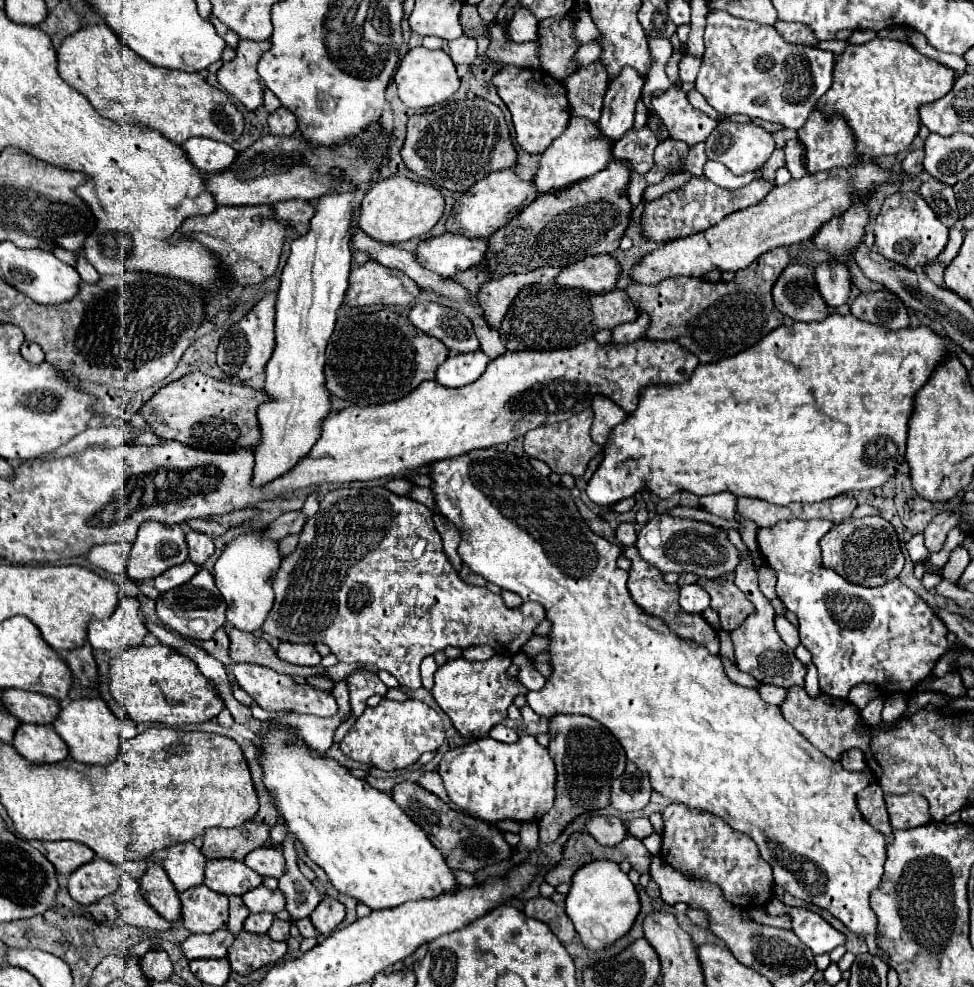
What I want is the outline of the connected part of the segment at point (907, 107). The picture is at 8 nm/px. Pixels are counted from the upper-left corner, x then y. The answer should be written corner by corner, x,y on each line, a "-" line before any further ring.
892,38
848,46
836,60
832,88
816,104
826,114
842,114
858,140
858,152
868,158
898,154
910,148
920,130
918,108
940,100
956,82
956,72
922,56
910,44

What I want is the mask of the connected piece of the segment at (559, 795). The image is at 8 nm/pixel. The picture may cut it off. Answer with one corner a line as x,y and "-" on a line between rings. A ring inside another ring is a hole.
558,714
550,720
550,746
548,752
556,764
558,770
558,782
556,782
556,804
544,820
538,824
540,842
556,842
558,836
564,832
564,828
580,814
602,810
610,806
610,786
612,778
618,778
624,774
626,768
626,752
620,746
620,742
612,736
608,728
598,724
596,720
588,716
566,716

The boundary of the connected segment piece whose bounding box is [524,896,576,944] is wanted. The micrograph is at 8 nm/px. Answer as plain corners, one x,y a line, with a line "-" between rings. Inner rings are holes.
544,896
530,898
524,904
524,914
532,916
532,918
538,918
538,920
544,920
552,928
552,932
560,938
562,944
570,944
572,938
576,936
574,924
566,916
564,906
552,902
550,898
544,898

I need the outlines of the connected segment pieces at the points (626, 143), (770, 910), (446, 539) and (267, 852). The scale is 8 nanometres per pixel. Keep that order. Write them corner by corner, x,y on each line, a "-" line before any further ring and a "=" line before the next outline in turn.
644,126
642,130
628,130
620,140
612,144
612,156
616,160
630,160
636,172
648,172
654,166
654,148
658,146
656,136
=
770,900
765,905
767,913
771,916
784,915
792,918
794,934
814,952
814,954
828,954
836,946
844,944
844,934
834,930
822,916
808,908
794,908
786,906
780,900
=
434,514
433,520
443,542
443,549
450,563
459,572
462,560
457,552
461,535
458,529
440,514
=
256,848
244,858
244,864
260,876
280,878
284,874
284,856
278,848

